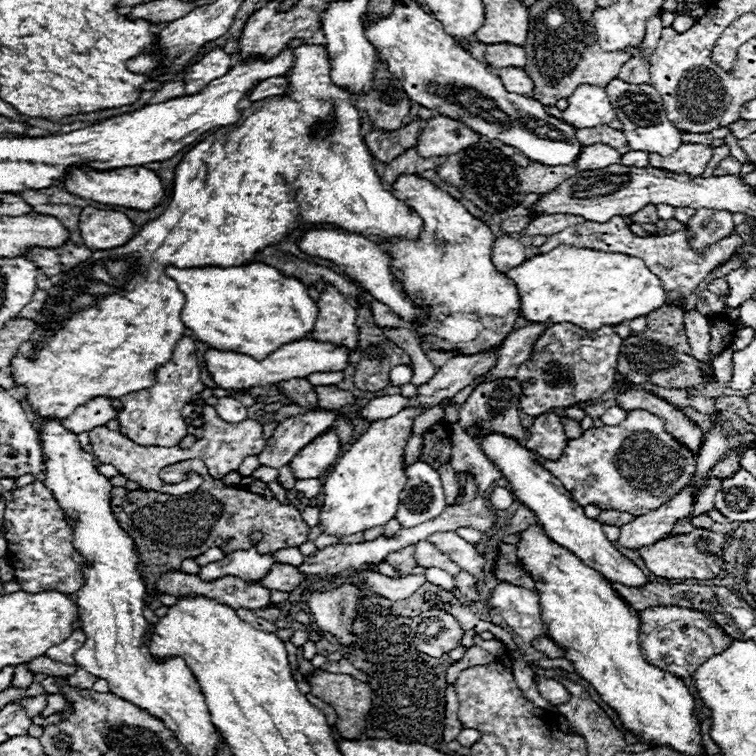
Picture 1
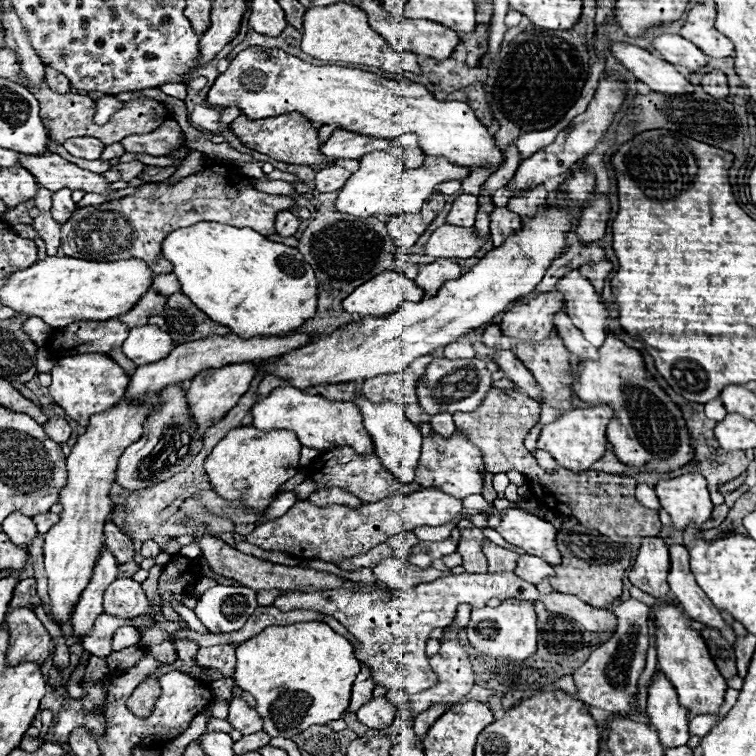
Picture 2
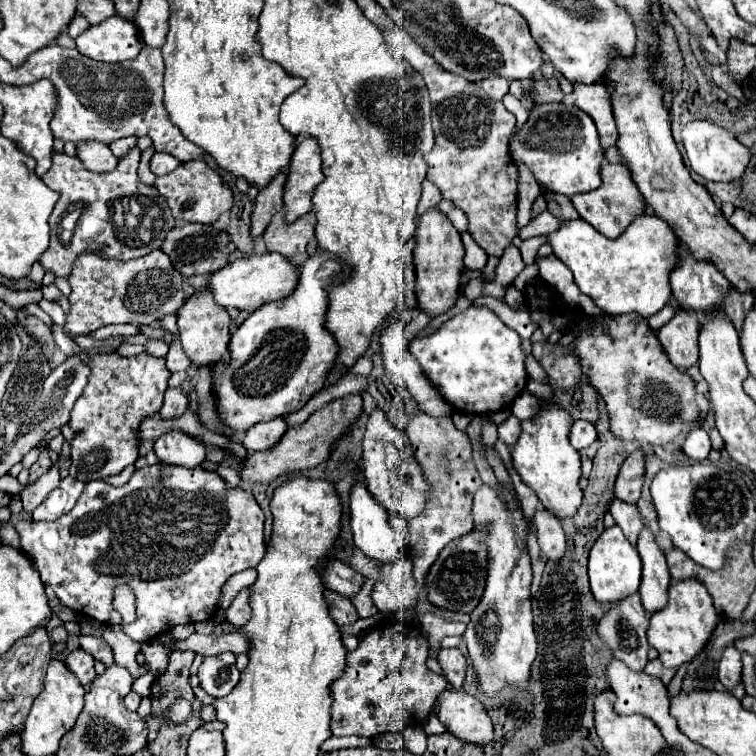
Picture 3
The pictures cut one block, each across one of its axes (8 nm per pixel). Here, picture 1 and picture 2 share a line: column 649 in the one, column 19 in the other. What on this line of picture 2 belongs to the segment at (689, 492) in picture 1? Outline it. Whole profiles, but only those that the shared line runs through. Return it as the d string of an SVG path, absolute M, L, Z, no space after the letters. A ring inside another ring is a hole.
M14 512L12 516L8 516L8 518L2 522L2 528L4 528L4 532L10 536L10 540L12 540L14 544L24 546L24 548L26 548L26 546L36 538L36 534L38 534L36 524L32 522L32 518L28 518L28 516L20 514L20 512Z

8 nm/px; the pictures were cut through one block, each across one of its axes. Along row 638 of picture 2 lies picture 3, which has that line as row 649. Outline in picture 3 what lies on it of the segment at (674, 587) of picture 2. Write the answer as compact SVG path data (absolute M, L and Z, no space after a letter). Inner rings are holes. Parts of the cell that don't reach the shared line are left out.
M730 646L724 650L724 656L720 660L720 668L718 668L718 680L732 690L734 686L740 684L740 676L742 676L742 654Z

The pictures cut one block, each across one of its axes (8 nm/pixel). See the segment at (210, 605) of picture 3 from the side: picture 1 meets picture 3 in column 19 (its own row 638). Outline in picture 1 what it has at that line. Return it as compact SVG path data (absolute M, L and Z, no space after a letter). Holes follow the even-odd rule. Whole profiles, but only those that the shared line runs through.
M500 582L490 592L488 604L504 618L510 628L514 628L514 632L524 642L530 644L536 636L546 636L540 618L540 598L536 592L508 582Z

